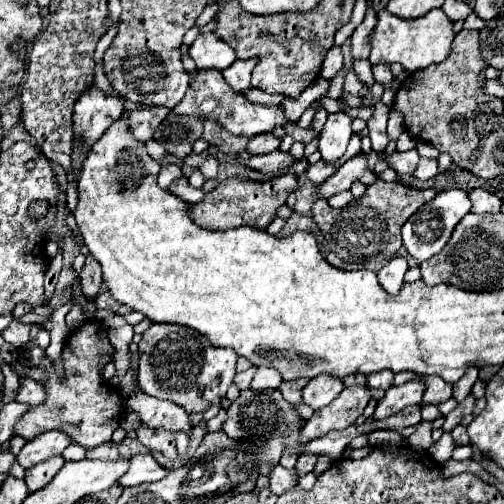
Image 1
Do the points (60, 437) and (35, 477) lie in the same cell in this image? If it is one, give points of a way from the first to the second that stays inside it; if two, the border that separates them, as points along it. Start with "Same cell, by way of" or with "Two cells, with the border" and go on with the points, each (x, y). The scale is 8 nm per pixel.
Two cells, with the border (26, 470), (33, 468), (36, 464), (39, 464), (40, 462), (45, 462), (46, 460), (48, 460), (48, 458), (51, 458), (52, 456), (62, 455)

